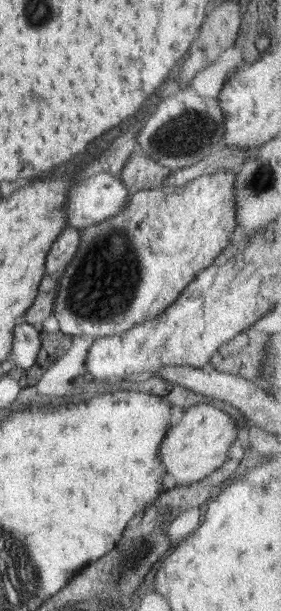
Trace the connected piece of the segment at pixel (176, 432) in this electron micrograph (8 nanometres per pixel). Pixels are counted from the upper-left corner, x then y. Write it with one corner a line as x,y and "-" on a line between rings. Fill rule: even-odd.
195,403
184,411
179,422
167,430
159,446
160,462
176,486
191,485
216,473
230,459
230,445
237,438
237,426
224,411
209,403

